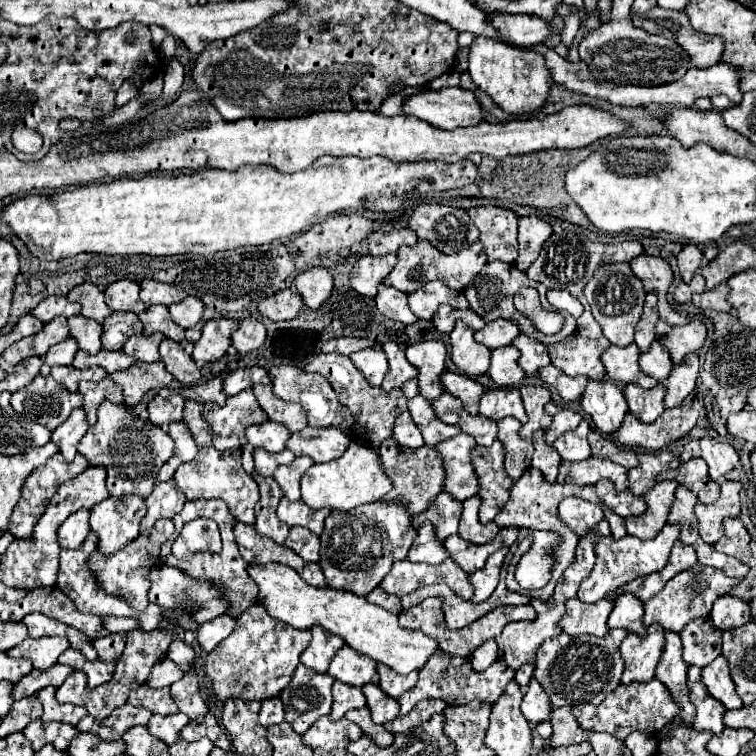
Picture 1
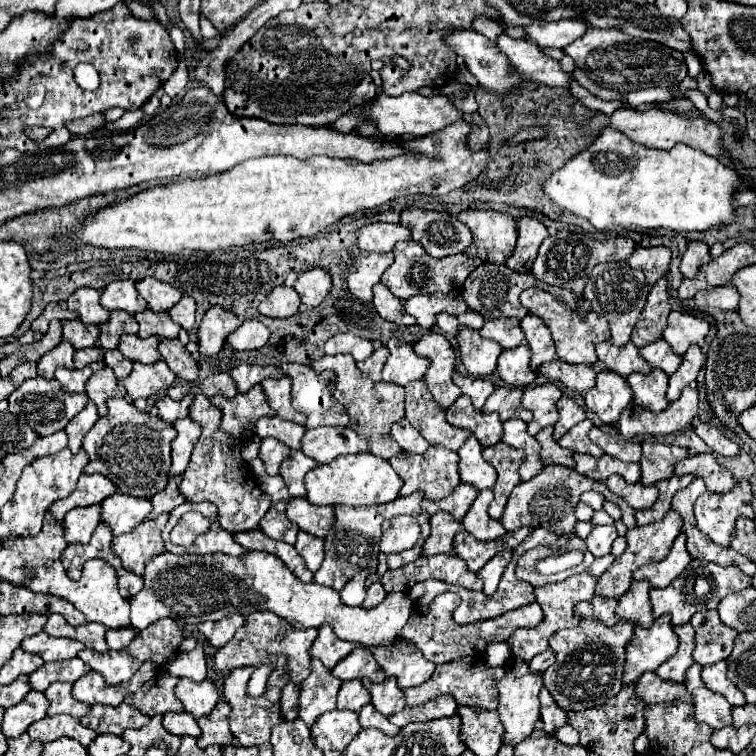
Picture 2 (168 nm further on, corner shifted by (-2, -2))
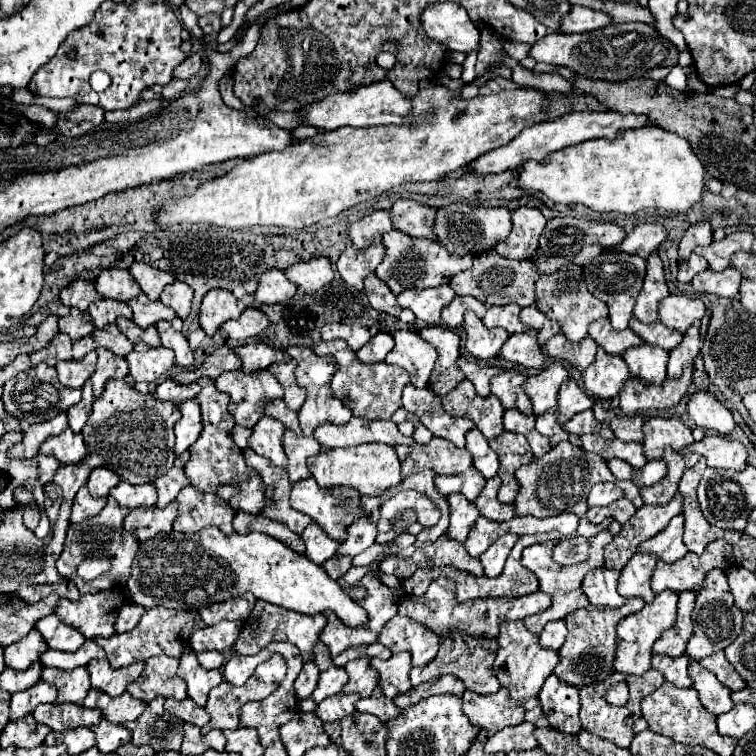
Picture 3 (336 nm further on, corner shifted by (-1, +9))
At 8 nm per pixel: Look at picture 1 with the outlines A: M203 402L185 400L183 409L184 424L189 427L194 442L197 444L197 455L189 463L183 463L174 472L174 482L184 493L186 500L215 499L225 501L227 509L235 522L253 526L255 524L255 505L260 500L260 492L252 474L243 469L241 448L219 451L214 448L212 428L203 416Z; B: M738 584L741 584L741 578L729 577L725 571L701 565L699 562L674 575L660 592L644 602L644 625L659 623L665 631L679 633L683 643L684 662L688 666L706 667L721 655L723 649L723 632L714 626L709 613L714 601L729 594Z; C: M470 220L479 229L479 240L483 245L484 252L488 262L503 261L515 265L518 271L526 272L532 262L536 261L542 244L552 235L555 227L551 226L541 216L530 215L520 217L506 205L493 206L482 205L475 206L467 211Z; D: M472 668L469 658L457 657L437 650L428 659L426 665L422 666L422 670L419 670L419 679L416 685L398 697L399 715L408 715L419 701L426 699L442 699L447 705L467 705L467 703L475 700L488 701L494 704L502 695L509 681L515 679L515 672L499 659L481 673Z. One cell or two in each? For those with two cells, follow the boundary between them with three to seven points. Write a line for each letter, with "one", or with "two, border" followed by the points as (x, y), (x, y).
A: one
B: two, border (708, 616), (702, 614), (693, 618), (679, 631), (679, 634)
C: two, border (519, 218), (516, 236), (518, 253), (513, 264)
D: one

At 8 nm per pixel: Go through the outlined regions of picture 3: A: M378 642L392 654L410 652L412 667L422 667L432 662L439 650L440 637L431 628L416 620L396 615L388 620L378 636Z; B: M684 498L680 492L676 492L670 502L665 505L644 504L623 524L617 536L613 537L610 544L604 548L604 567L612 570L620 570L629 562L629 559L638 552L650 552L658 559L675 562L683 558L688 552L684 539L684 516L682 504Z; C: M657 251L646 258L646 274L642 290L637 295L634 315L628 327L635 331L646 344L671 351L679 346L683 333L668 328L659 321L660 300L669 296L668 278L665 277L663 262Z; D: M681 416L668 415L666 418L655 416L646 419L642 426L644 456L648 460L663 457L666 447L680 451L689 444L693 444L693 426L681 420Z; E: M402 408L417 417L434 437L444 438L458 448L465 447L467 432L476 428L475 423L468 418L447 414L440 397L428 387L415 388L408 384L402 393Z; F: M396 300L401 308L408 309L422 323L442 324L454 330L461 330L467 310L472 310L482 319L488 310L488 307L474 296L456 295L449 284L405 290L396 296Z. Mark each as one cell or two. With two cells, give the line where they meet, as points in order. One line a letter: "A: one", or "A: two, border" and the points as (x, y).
A: one
B: two, border (681, 513), (677, 513), (655, 535), (645, 539), (636, 548), (637, 550)
C: two, border (633, 315), (645, 323), (658, 321)
D: one
E: one
F: two, border (456, 295), (440, 312), (441, 323)

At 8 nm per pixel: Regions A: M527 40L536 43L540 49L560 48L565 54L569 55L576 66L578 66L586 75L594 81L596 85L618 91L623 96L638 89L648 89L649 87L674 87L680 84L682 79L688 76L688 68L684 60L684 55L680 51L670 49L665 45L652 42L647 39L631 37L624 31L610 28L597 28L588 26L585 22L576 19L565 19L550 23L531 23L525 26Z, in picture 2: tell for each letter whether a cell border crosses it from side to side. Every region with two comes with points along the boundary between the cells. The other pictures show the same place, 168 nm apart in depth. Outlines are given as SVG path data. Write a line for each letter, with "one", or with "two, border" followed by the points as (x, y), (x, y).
A: two, border (589, 26), (580, 36), (563, 49)

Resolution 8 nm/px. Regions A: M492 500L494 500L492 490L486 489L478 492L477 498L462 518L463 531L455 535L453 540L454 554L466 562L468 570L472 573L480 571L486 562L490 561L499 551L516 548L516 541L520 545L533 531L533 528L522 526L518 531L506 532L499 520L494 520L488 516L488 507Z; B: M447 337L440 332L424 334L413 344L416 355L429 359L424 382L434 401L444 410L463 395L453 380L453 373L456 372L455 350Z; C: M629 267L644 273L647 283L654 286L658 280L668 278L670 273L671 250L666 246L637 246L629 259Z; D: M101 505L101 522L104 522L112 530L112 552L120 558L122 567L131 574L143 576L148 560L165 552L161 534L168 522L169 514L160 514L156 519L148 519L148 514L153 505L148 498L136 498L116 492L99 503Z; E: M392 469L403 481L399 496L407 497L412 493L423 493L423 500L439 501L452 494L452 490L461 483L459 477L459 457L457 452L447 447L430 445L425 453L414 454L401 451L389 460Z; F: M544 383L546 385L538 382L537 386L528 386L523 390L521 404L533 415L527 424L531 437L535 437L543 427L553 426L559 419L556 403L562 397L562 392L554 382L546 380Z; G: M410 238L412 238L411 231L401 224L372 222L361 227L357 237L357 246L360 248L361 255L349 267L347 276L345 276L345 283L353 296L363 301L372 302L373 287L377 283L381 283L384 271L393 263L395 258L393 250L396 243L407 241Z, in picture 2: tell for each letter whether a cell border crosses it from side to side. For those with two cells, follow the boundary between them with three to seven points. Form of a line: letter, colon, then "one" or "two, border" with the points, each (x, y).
A: two, border (463, 530), (466, 530), (479, 540), (492, 540), (506, 532)
B: one
C: one
D: two, border (146, 518), (132, 530), (113, 537)
E: one
F: one
G: two, border (361, 252), (377, 251), (392, 252)

